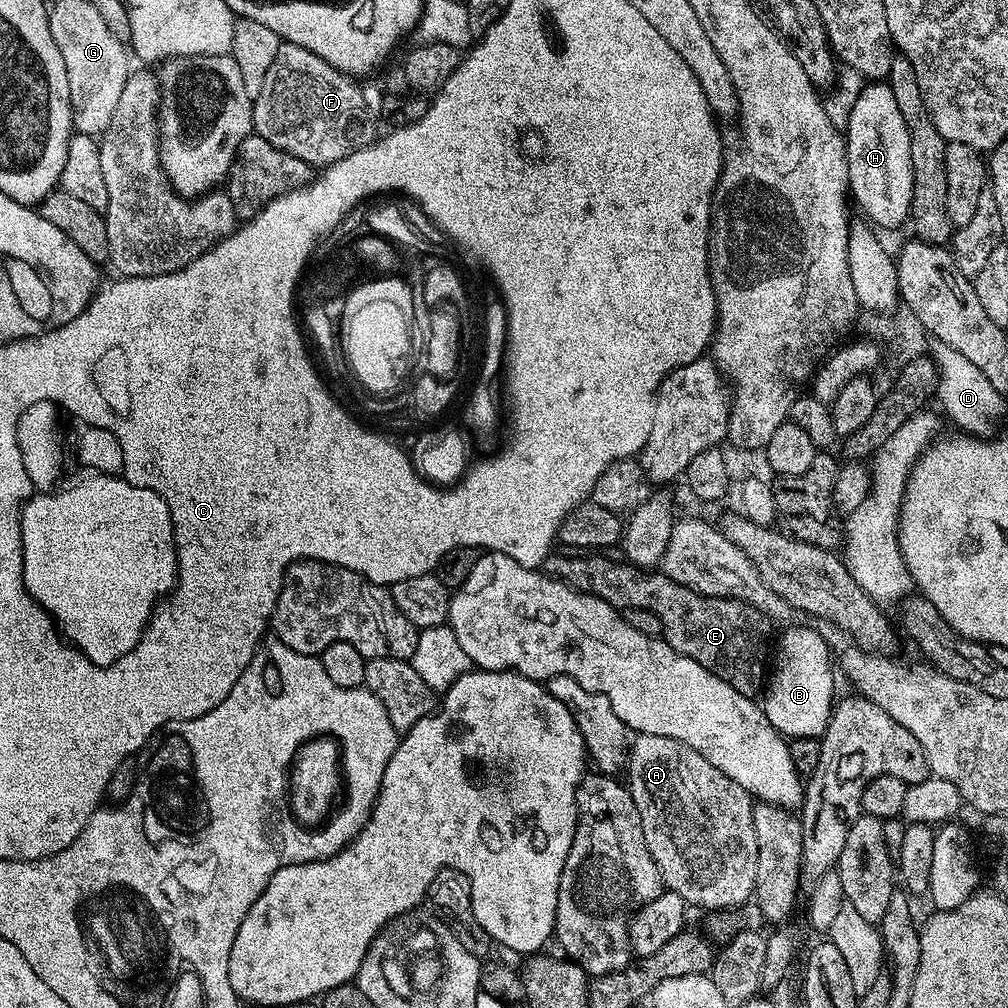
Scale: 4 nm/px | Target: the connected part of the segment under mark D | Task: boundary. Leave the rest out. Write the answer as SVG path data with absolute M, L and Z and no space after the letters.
M932 340L930 346L930 355L940 371L940 381L935 394L935 399L940 400L939 411L945 417L948 415L964 431L961 433L971 434L976 438L995 437L996 427L1004 416L1005 397L998 390L994 390L994 386L990 386L990 378L986 378L986 374L982 374L982 370L978 370L974 362L962 358L958 350L946 346L946 342L941 340Z

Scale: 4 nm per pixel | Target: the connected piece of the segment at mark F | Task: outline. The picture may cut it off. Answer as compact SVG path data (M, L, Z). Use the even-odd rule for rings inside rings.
M281 43L278 54L274 57L274 62L270 65L270 70L266 74L266 82L262 82L262 94L258 94L258 98L252 102L252 127L254 132L262 138L266 138L268 142L272 142L274 146L288 151L292 155L296 155L311 166L327 166L338 162L342 158L346 158L350 154L354 154L360 148L366 148L369 144L377 139L376 124L372 121L372 116L368 113L368 100L364 97L364 92L359 88L357 81L349 76L347 72L339 72L334 66L330 66L330 62L326 62L322 58L318 58L318 54L314 54L310 50L306 50L297 44Z

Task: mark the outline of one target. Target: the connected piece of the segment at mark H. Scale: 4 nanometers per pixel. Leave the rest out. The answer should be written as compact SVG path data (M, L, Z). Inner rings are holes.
M868 82L865 83L863 90L858 94L858 100L854 102L854 110L850 110L850 122L846 129L846 143L848 146L848 187L851 199L861 208L863 215L877 229L896 228L900 223L909 219L912 210L912 195L914 194L914 166L910 162L910 134L906 130L906 121L903 120L901 112L898 111L898 102L894 102L894 94L890 90L887 82Z

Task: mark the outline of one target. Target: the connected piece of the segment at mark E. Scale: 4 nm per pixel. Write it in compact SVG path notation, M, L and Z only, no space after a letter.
M604 554L564 555L568 556L549 555L543 561L543 571L564 581L578 592L588 592L591 596L610 602L610 606L617 610L645 608L658 614L664 627L662 639L674 651L686 658L694 658L698 666L710 670L715 676L722 678L722 682L734 686L738 694L753 698L761 695L766 684L764 667L767 669L770 664L765 613L738 600L723 600L717 596L698 594L674 582L660 570L647 574L627 562L615 564L614 561L607 560L604 557L607 555Z

